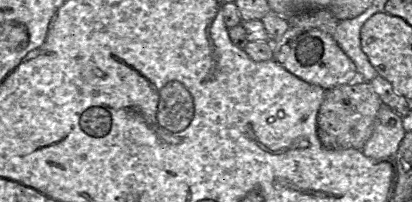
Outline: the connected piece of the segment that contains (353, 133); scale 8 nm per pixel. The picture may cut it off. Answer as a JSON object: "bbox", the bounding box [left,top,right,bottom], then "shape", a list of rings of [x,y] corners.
{"bbox":[317,78,382,150],"shape":[[[357,78],[354,82],[326,90],[317,115],[317,135],[330,150],[362,150],[372,135],[377,113],[382,105],[370,82]]]}

